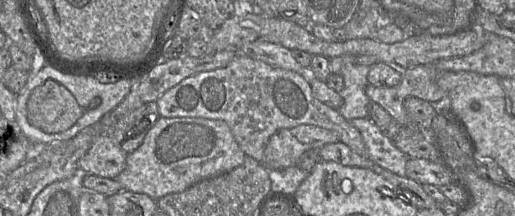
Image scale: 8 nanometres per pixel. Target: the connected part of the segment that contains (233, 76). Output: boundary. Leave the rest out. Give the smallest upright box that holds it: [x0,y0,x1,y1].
[157,55,367,162]

